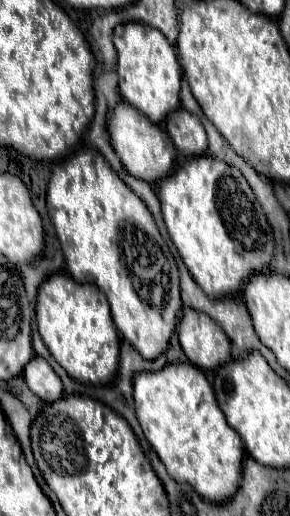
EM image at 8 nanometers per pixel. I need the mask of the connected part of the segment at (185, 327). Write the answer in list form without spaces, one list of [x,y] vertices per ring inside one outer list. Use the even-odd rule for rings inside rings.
[[[183,309],[177,335],[187,359],[199,369],[215,369],[231,359],[231,343],[225,331],[195,309]]]

